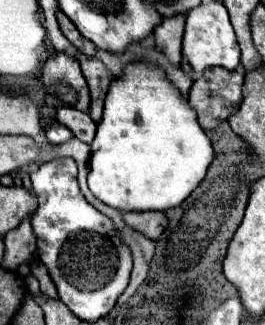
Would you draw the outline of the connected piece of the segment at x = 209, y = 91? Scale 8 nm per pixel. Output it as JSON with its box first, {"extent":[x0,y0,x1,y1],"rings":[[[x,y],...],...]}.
{"extent":[188,67,242,131],"rings":[[[210,67],[198,77],[188,93],[190,105],[198,113],[200,127],[204,131],[214,129],[220,121],[228,119],[242,99],[242,73],[224,71],[222,67]]]}

